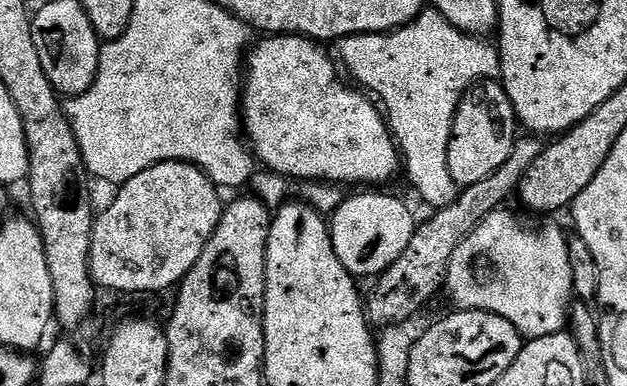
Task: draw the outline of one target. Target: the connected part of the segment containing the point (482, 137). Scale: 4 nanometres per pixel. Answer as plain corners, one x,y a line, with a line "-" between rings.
485,80
472,85
458,104
452,125
452,139
448,145
450,176
457,187
473,186
478,184
478,180
486,180
490,172
498,172
498,168
506,164
506,156
510,156
517,137
516,109
512,107
510,96
504,91
503,85
496,80

